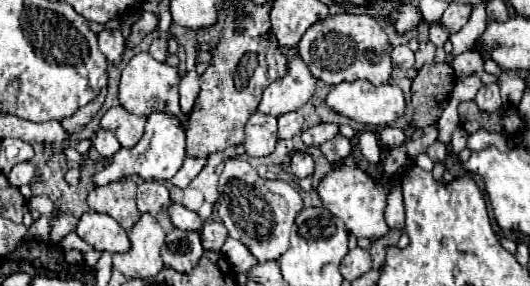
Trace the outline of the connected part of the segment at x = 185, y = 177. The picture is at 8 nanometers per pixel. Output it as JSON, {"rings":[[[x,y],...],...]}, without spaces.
{"rings":[[[187,157],[185,159],[185,163],[181,165],[181,169],[175,173],[175,177],[171,179],[171,183],[175,185],[175,187],[181,187],[181,189],[185,189],[197,175],[199,175],[199,171],[203,169],[203,165],[207,163],[207,159],[197,159],[197,157]]]}

